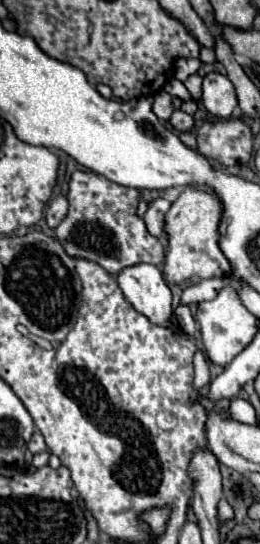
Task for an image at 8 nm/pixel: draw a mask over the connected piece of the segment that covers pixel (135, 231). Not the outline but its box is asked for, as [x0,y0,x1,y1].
[55,172,165,274]

